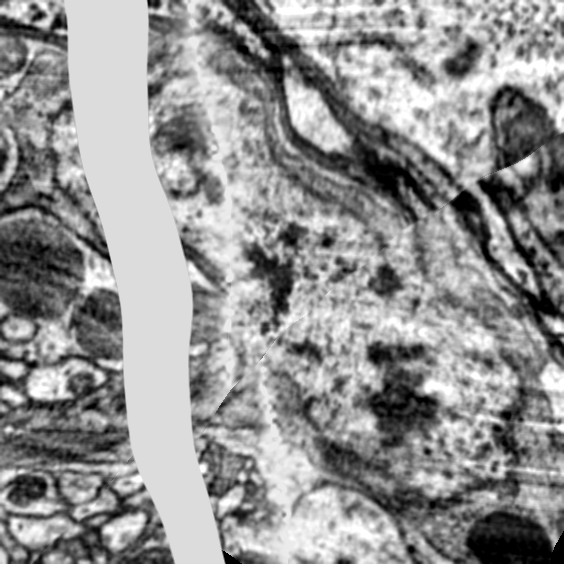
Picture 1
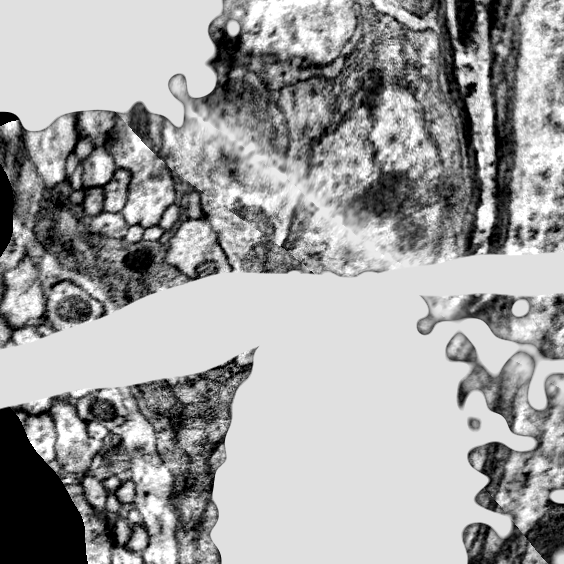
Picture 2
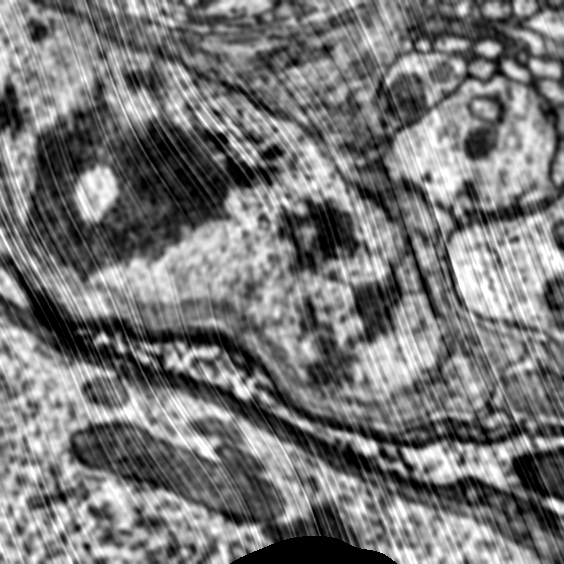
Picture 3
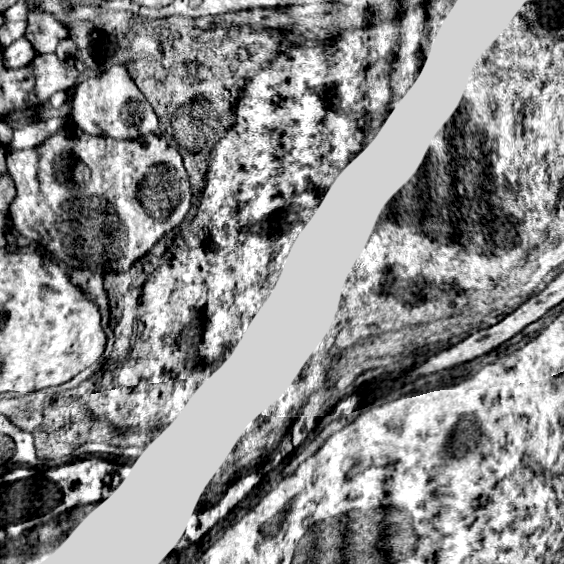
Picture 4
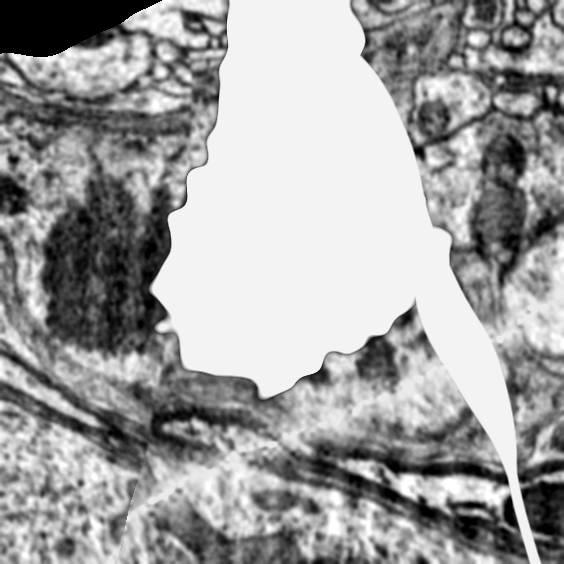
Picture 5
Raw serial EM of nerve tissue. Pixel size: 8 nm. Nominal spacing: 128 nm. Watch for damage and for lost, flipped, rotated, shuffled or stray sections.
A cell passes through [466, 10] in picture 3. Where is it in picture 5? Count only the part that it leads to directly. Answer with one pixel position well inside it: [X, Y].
[476, 39]

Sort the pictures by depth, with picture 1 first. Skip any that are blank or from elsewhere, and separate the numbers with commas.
1, 2, 4, 5, 3

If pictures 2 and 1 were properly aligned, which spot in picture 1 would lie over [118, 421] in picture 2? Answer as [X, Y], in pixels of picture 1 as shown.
[88, 488]

